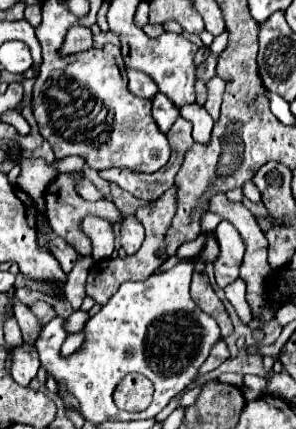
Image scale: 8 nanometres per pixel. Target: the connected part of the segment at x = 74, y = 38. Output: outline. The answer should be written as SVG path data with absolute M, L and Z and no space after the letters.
M73 26L67 32L65 44L63 44L63 54L73 54L73 52L81 52L81 50L89 50L93 48L93 34L89 28L83 26Z

